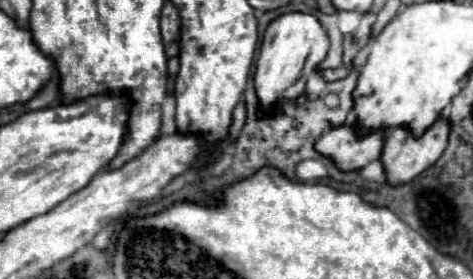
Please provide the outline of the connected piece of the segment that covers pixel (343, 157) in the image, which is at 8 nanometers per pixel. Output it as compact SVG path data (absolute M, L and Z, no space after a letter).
M342 124L322 134L314 148L332 158L340 170L360 170L380 158L384 136L384 130L374 130L364 136L352 124Z

